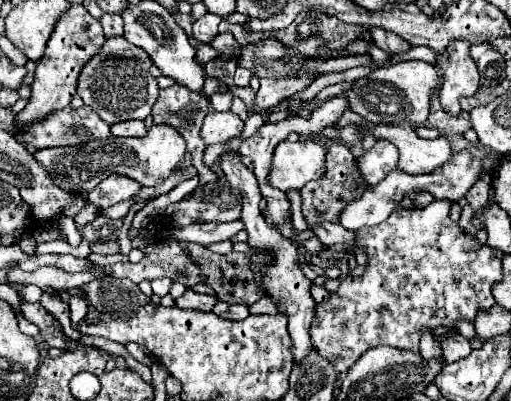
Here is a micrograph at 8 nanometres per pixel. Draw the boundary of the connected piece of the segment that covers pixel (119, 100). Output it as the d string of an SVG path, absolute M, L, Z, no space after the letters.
M116 35L106 39L100 53L94 55L80 71L78 95L84 99L84 105L96 111L108 125L128 119L146 119L160 93L156 77L150 75L150 67L152 61L146 51L140 51L140 47L128 43L122 35Z

